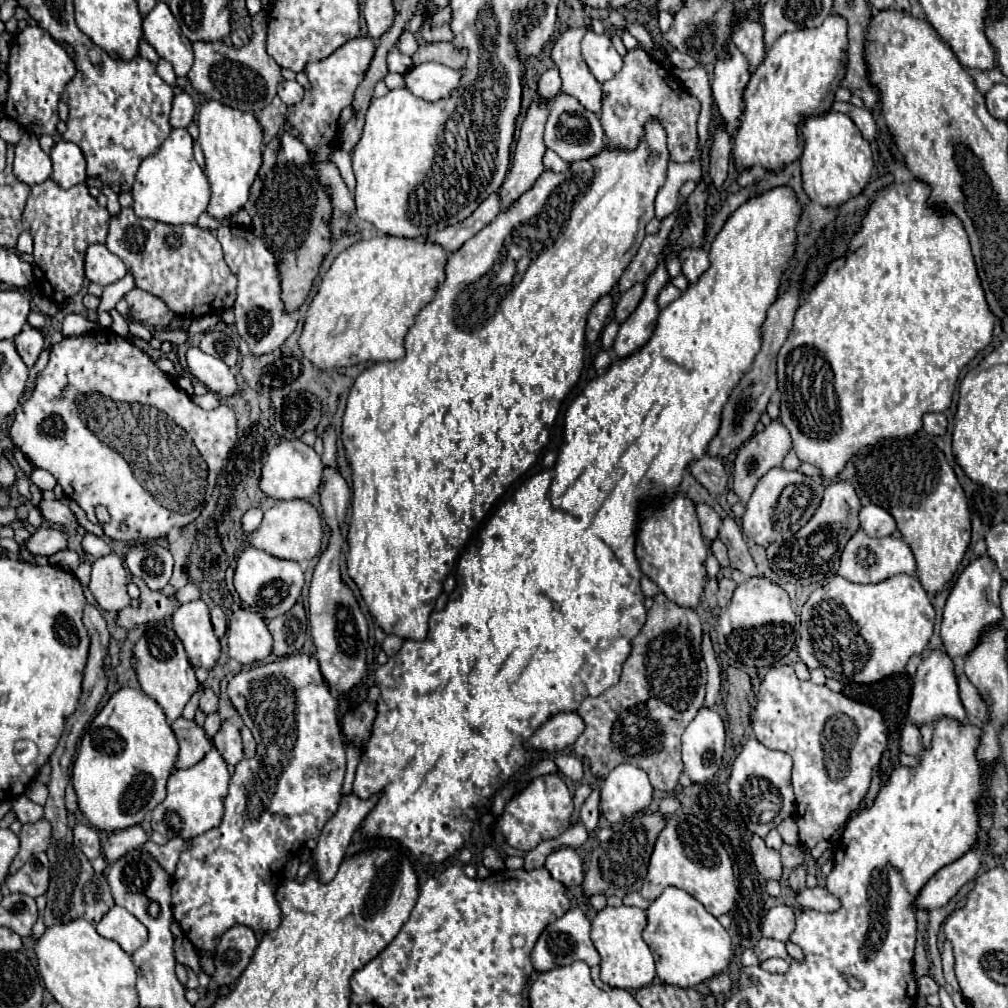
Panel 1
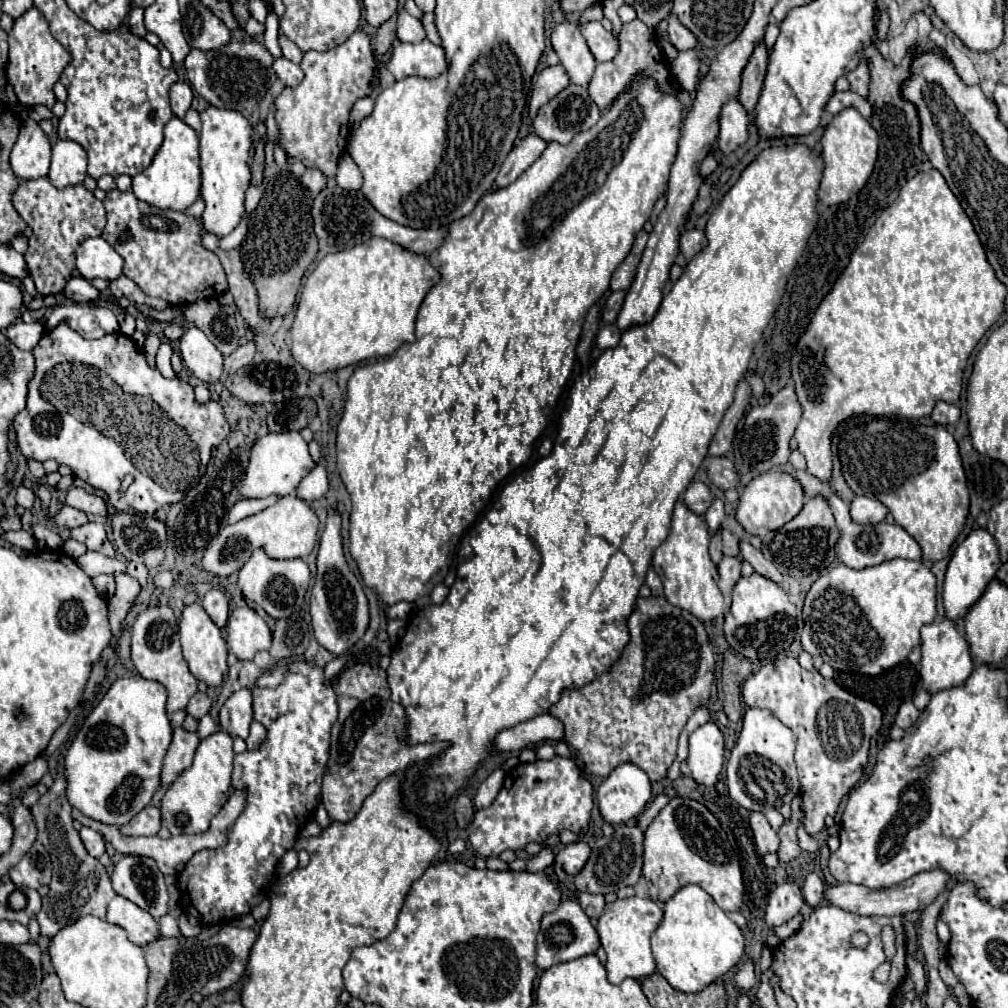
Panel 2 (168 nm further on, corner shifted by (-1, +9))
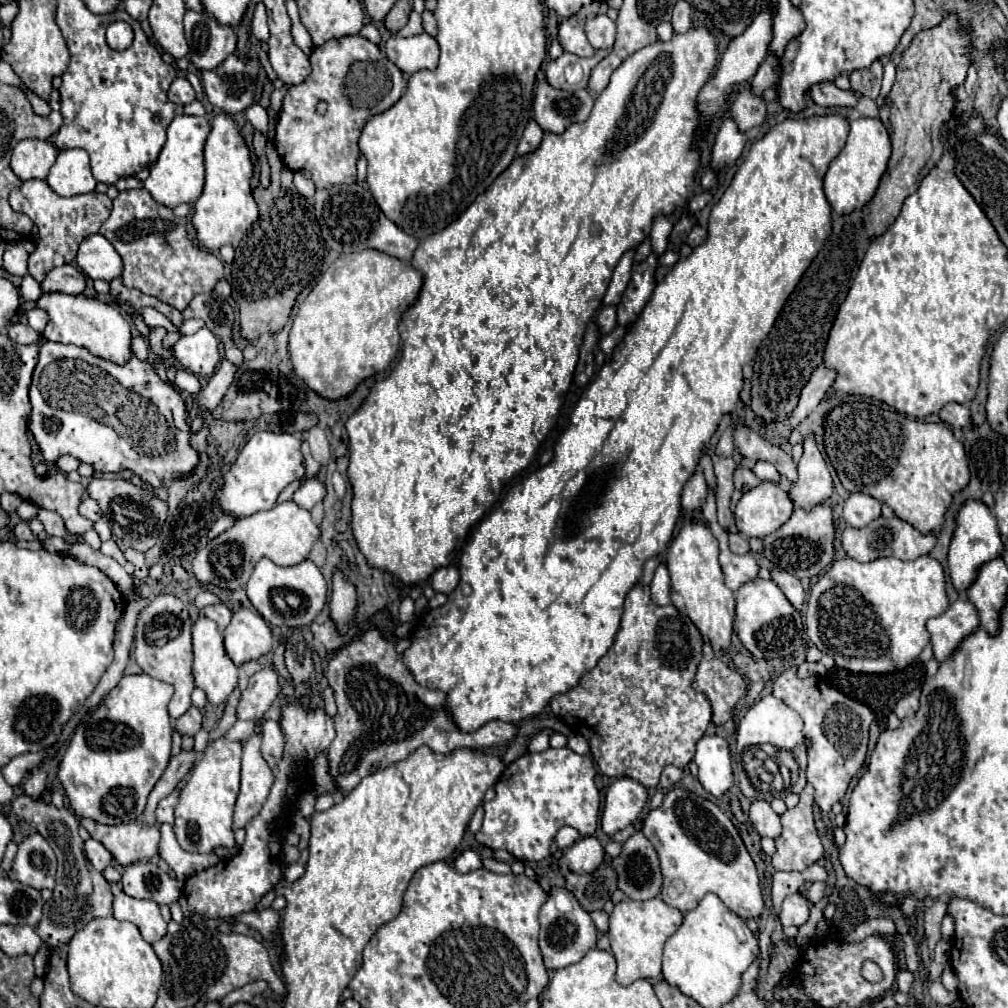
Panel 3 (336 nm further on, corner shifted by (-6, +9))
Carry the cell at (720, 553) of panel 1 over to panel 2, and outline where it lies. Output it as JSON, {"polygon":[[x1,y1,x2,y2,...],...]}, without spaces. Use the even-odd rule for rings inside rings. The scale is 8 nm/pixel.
{"polygon":[[722,531,722,553,738,555,738,539,730,531]]}

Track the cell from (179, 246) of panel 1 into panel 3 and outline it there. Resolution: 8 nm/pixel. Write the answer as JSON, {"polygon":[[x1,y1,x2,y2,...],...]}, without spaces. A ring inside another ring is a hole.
{"polygon":[[145,189,121,191,113,199,111,215,101,225,99,233,111,241,111,245,123,257,123,285,157,297,179,311,183,311,195,295,211,293,225,277,223,261,189,239,187,219,177,217,173,209,153,201]]}

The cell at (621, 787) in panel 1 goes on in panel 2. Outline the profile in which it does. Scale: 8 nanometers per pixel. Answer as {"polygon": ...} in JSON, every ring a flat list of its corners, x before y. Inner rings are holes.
{"polygon":[[622,763,602,781,596,799,606,823,624,823,640,815,650,801,650,779,640,767]]}

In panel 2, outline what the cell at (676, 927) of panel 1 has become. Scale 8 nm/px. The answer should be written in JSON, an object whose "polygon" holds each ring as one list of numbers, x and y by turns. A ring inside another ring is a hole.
{"polygon":[[686,885,664,905,664,919,652,935,652,951,658,963,658,973,662,973,674,989,684,993,698,993,706,985,726,975,744,957,744,937,740,927,726,917,726,913,702,887]]}

